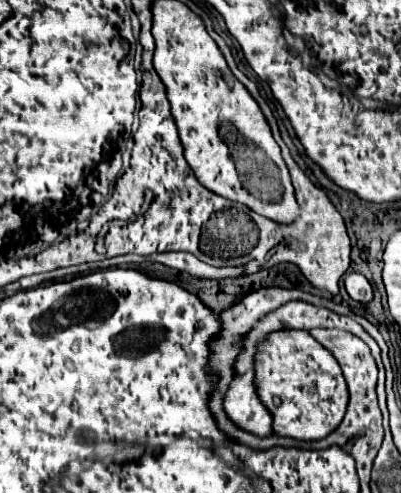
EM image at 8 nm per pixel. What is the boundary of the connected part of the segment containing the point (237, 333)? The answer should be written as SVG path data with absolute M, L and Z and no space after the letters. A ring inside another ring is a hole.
M265 287L265 289L259 289L259 291L255 291L255 293L249 293L249 295L245 295L243 299L239 299L233 307L229 307L229 309L225 309L225 311L221 313L223 329L219 332L217 339L211 341L213 355L211 355L211 361L209 361L209 365L207 365L205 370L207 373L217 373L217 375L219 375L215 389L211 392L211 399L209 399L211 413L213 413L213 417L215 417L219 428L227 431L231 439L235 439L235 441L239 441L239 443L243 443L243 445L249 445L249 447L253 447L253 449L263 449L265 445L273 447L273 445L277 445L279 437L275 437L275 435L273 435L273 437L271 437L271 435L269 435L269 437L257 437L257 435L253 435L253 433L243 431L241 427L237 427L237 425L231 422L225 415L223 399L225 399L225 393L229 391L229 385L231 385L231 381L233 381L233 377L235 377L235 367L233 367L235 358L243 351L243 339L245 339L247 331L251 331L251 327L255 327L255 323L257 323L259 319L263 319L263 315L267 315L267 311L275 311L275 307L281 307L283 303L299 301L299 299L303 299L303 293L301 293L299 289Z

